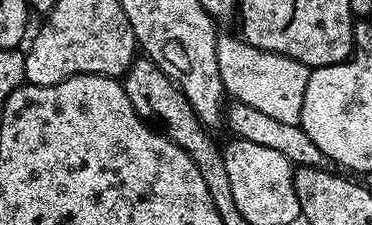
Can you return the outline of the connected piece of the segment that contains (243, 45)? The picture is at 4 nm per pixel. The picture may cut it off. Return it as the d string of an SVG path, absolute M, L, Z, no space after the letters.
M219 35L216 46L216 62L220 62L220 78L226 88L226 96L237 103L253 106L280 122L299 123L304 110L304 90L308 90L312 83L311 69L296 58L260 50L234 36Z

